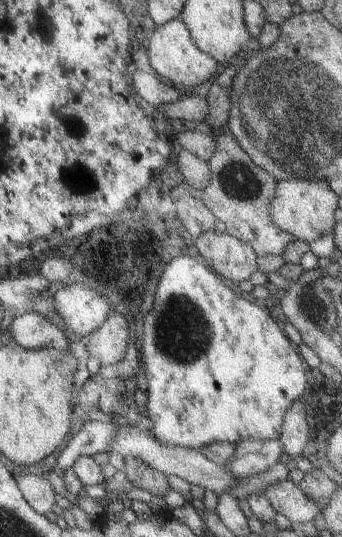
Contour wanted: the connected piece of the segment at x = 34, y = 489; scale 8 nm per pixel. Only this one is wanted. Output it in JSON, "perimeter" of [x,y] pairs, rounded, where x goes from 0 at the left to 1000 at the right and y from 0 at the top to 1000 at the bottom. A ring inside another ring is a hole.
{"perimeter":[[[61,885],[50,892],[47,907],[79,942],[99,955],[129,959],[161,939],[155,931],[161,918],[140,896],[126,890],[126,885]]]}

